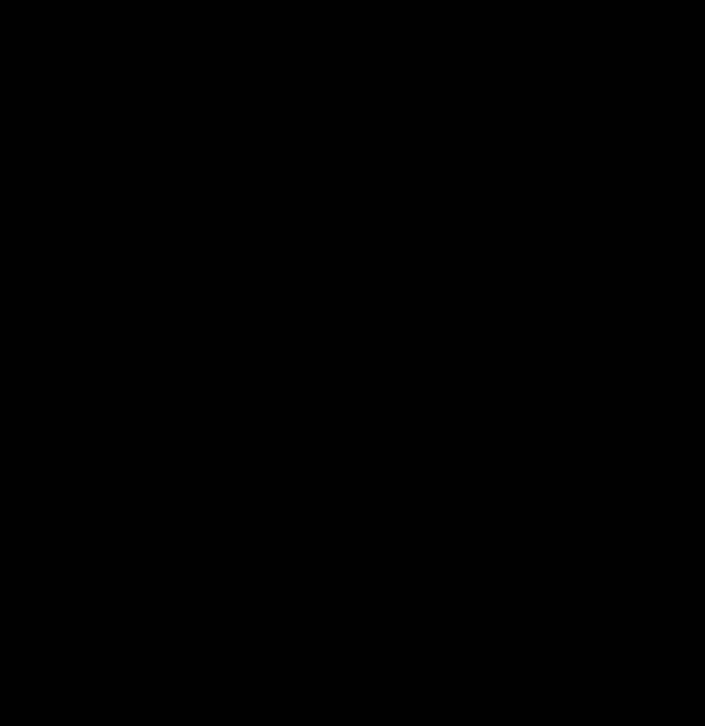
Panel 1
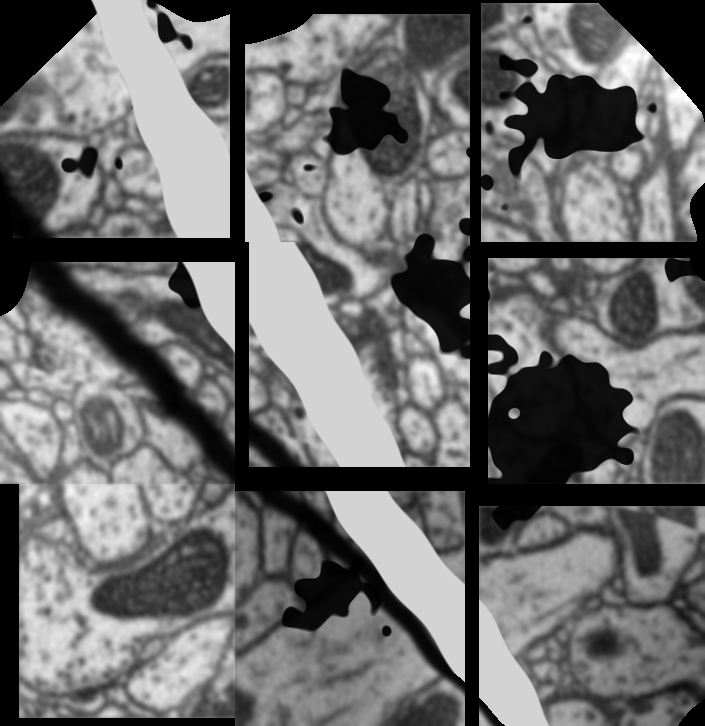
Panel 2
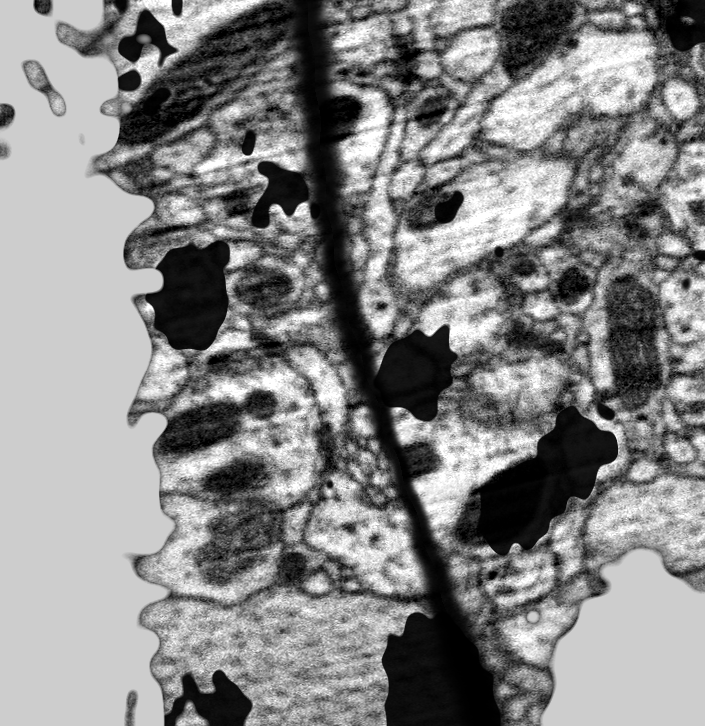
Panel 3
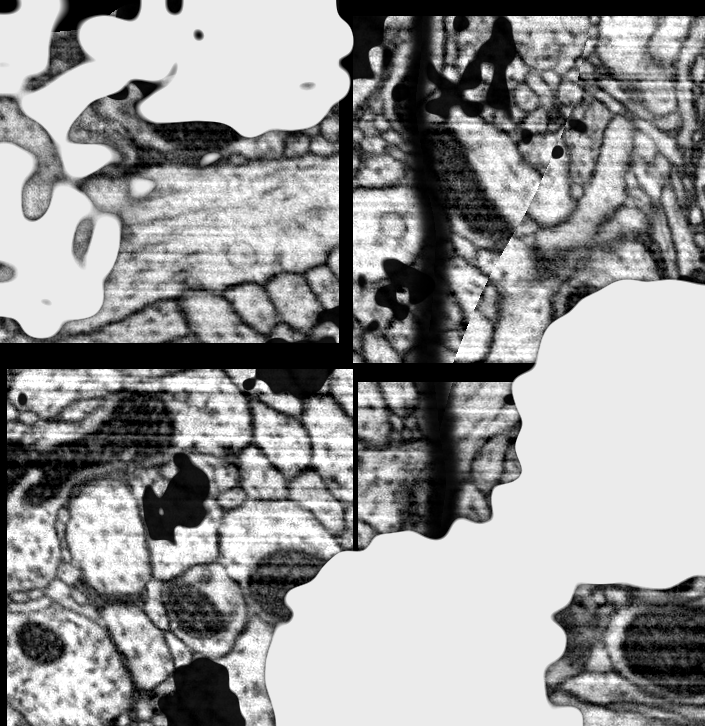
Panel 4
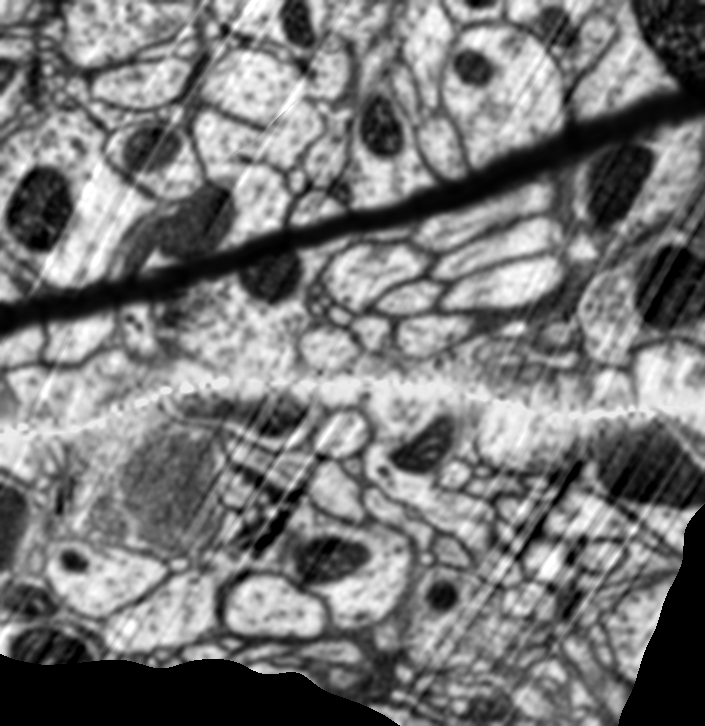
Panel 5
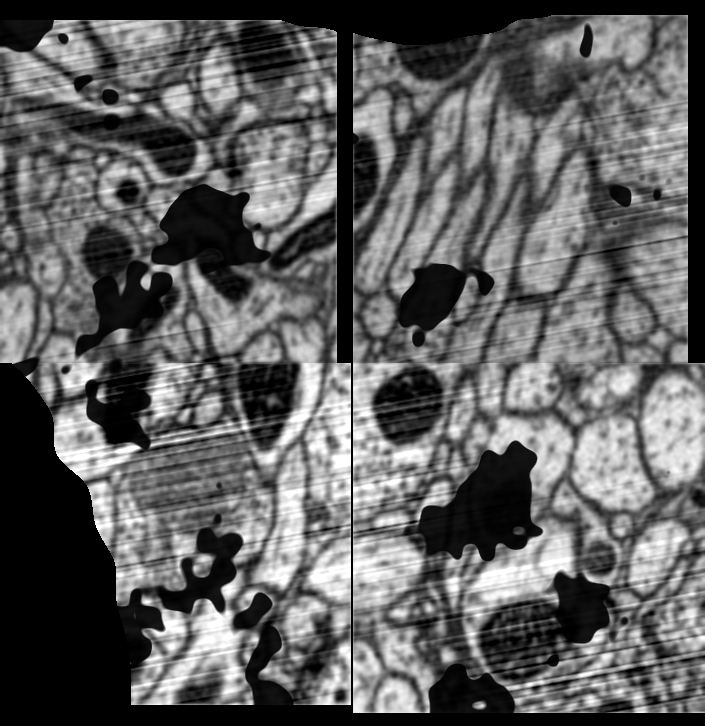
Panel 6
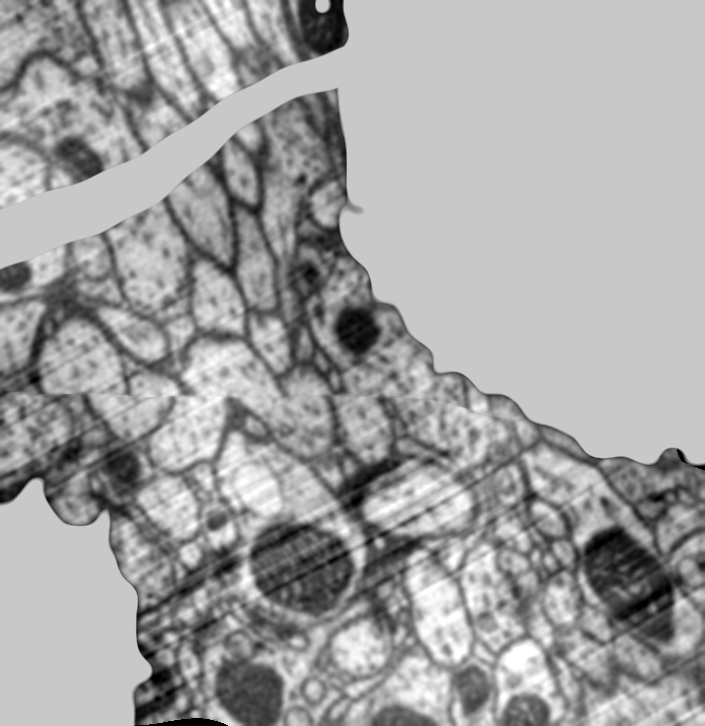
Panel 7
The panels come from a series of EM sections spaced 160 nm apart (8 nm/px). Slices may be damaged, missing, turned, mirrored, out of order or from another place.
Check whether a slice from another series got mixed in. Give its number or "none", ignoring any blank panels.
3

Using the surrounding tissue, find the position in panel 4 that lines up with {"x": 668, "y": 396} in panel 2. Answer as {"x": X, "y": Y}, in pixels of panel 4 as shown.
{"x": 559, "y": 239}

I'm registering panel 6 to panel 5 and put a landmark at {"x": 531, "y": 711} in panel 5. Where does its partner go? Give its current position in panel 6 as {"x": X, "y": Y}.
{"x": 19, "y": 143}

